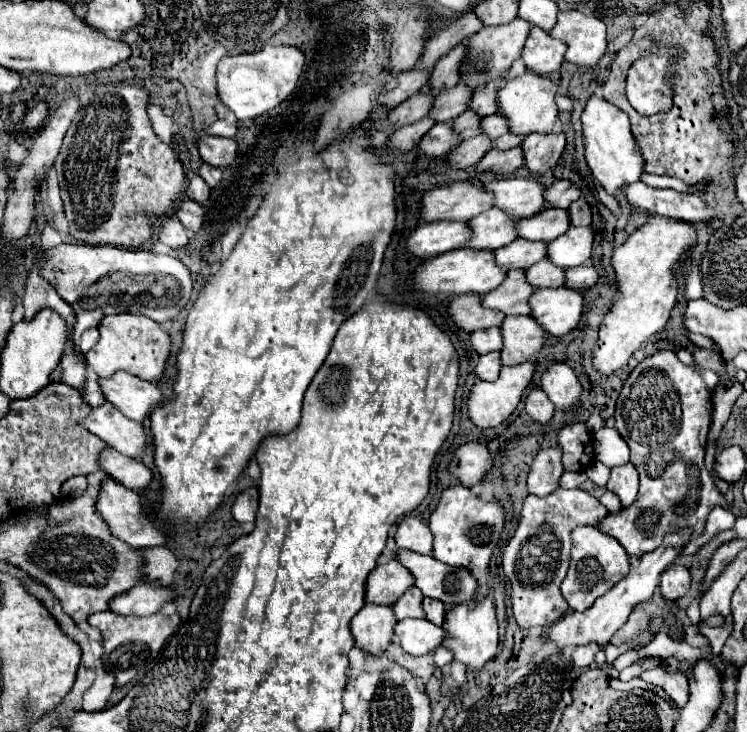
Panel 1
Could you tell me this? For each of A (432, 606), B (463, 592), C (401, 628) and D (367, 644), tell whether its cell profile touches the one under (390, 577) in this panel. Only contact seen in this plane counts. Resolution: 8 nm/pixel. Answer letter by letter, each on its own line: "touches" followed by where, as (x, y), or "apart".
A: apart
B: touches (405, 567)
C: apart
D: touches (378, 604)

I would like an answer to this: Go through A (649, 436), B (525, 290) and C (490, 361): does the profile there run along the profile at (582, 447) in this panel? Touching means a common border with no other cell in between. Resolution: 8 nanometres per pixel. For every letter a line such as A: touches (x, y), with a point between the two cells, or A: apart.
A: apart
B: apart
C: apart

